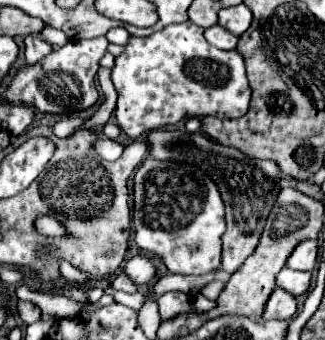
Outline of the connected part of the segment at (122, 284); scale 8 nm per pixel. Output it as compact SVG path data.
M118 273L112 281L110 281L110 287L116 289L116 291L124 291L124 293L136 293L138 287L128 279L126 273Z

